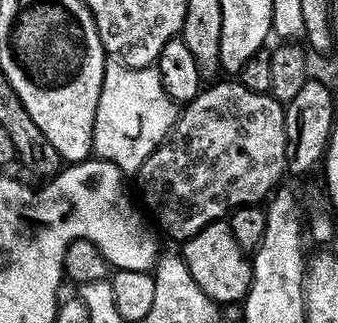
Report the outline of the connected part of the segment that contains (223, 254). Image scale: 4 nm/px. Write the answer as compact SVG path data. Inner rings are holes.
M226 222L211 223L203 231L186 240L182 244L181 254L189 273L193 273L193 281L201 285L208 297L220 305L226 303L238 304L250 288L252 260L248 252L241 249L237 237L231 232Z

